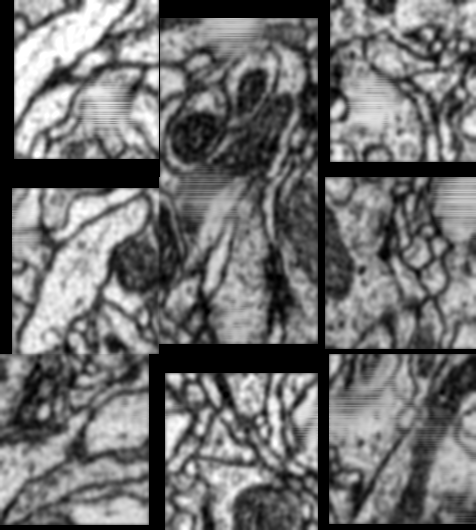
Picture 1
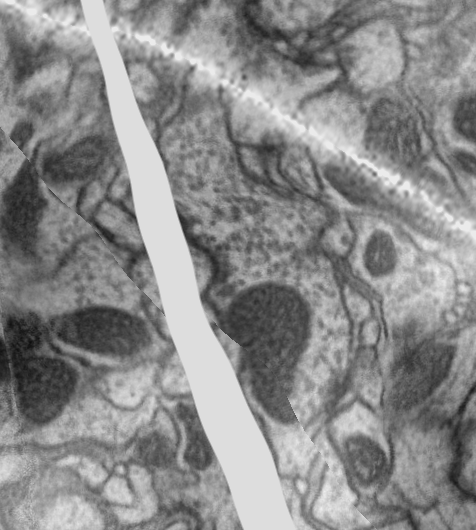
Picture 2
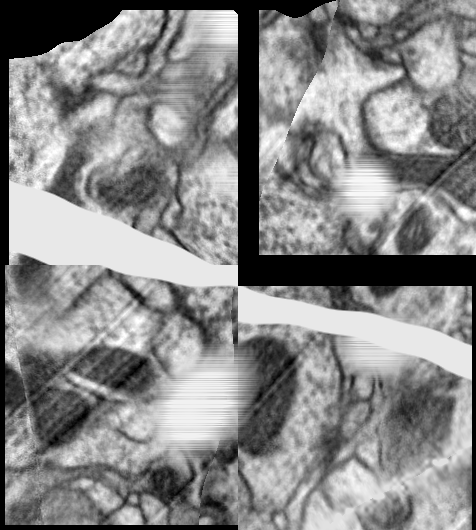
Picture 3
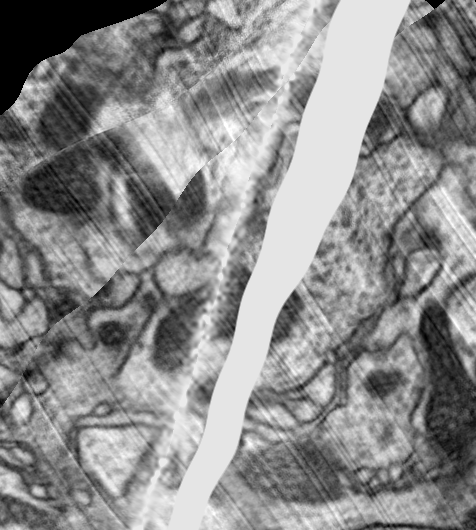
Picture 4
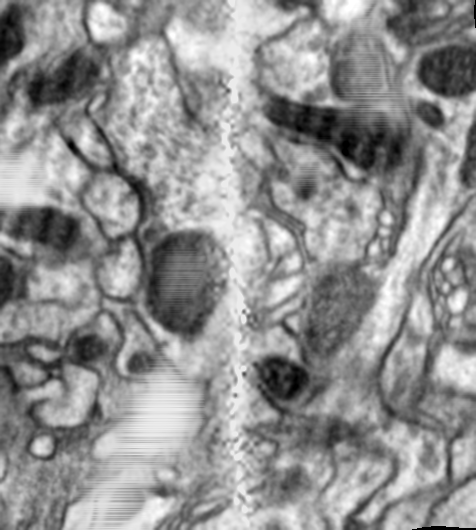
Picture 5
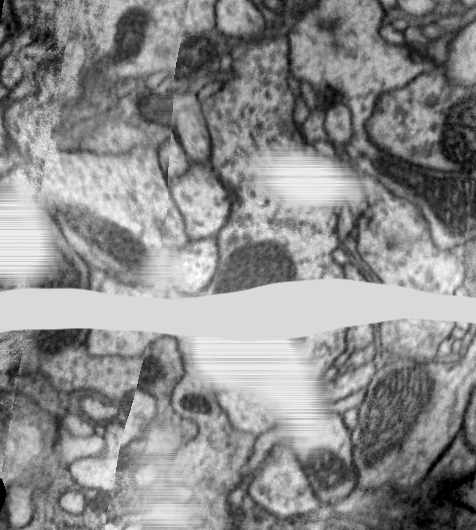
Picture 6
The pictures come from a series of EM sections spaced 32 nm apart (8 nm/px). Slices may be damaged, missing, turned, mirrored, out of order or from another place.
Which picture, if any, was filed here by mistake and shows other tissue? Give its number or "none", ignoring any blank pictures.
1

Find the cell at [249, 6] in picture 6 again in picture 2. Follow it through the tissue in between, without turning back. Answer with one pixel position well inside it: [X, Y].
[141, 82]

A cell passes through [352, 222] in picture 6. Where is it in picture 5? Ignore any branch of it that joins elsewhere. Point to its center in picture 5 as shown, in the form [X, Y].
[255, 178]

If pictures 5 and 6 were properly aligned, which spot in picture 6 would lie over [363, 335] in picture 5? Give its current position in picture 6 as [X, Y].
[416, 438]

